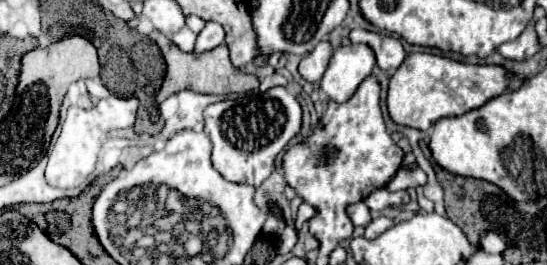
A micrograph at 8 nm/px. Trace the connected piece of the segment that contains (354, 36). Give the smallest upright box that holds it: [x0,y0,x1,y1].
[350,29,406,71]

